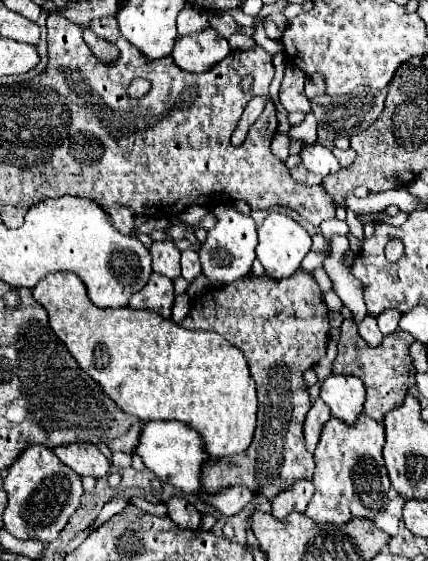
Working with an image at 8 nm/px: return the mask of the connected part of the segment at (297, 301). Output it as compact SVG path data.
M296 270L290 278L272 280L264 276L246 276L236 280L234 284L222 288L210 288L194 300L190 316L180 322L180 326L188 330L210 330L224 336L230 344L238 346L250 366L250 374L256 382L258 390L258 426L254 432L254 440L246 452L230 458L210 458L202 470L202 490L216 492L224 486L232 484L264 484L264 496L272 500L278 492L290 488L290 484L298 478L310 478L314 472L314 456L306 448L304 440L304 418L310 410L308 386L304 382L304 372L314 368L314 364L324 356L328 332L330 332L330 310L324 302L324 294L318 288L312 272Z

